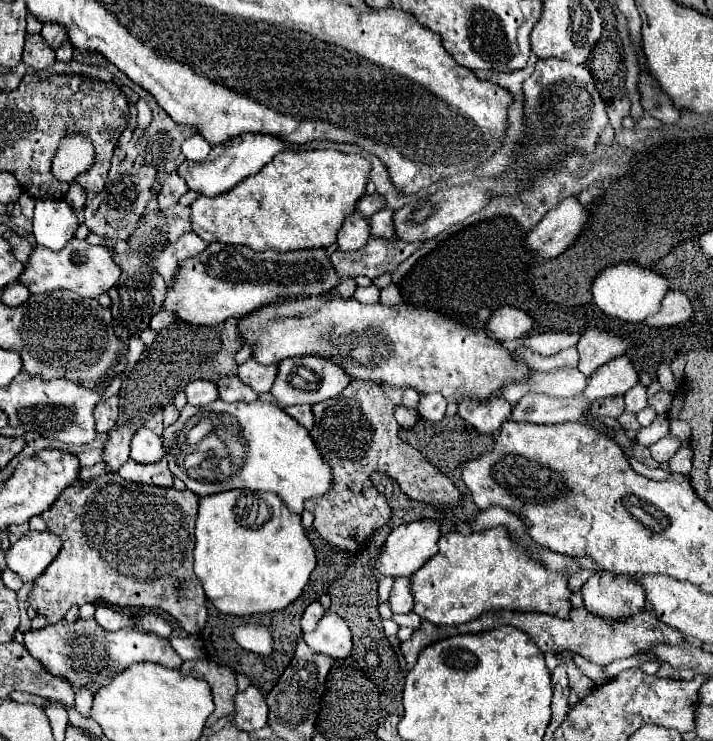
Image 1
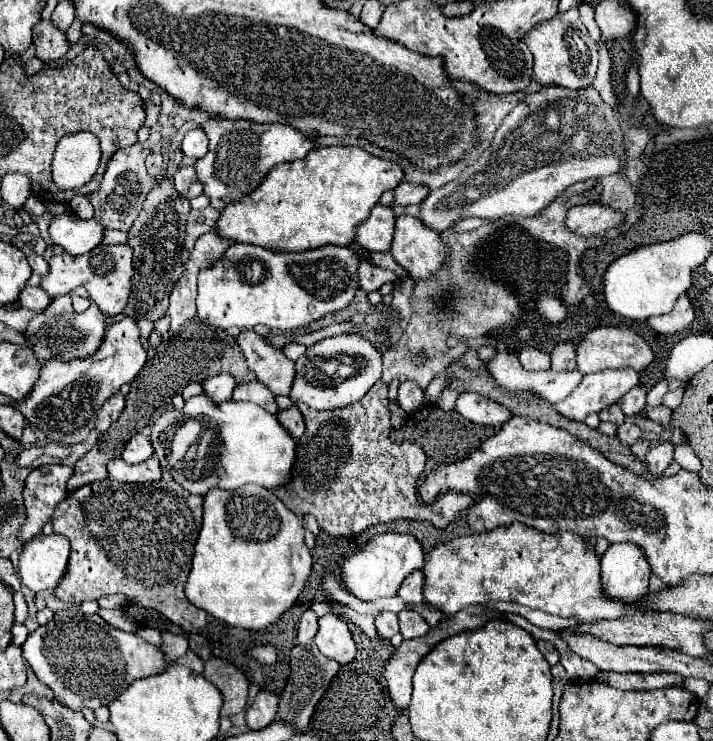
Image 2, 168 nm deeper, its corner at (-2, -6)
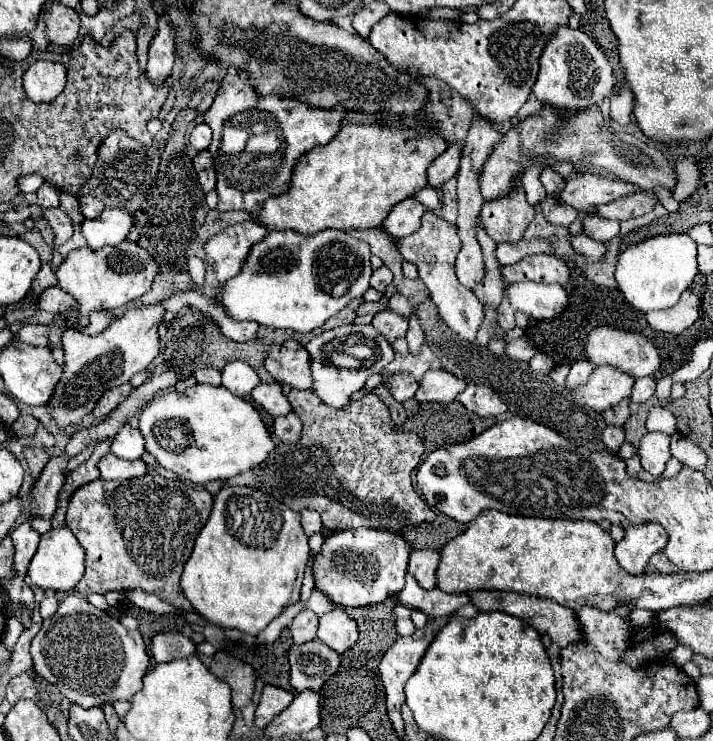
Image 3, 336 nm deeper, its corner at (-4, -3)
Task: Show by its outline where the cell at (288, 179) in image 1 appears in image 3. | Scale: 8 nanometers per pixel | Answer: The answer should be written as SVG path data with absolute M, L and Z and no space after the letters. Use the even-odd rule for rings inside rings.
M346 124L326 146L316 146L304 154L284 196L274 196L264 202L264 208L254 216L266 228L274 230L296 230L300 234L316 234L326 228L352 230L352 228L378 228L394 208L394 204L414 196L414 192L428 186L428 166L448 148L446 140L434 134L422 136L416 130L392 128L384 124Z

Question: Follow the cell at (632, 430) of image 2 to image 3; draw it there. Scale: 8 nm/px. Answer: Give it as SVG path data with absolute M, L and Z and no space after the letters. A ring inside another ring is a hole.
M606 426L602 430L602 442L610 452L618 452L618 448L624 444L624 430L616 426Z

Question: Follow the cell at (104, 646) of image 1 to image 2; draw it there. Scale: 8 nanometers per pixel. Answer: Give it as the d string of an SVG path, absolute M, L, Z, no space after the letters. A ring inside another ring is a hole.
M68 607L68 609L56 611L48 625L38 627L34 633L28 635L26 643L22 645L22 651L24 651L24 659L28 661L28 665L36 673L36 677L54 691L54 697L62 705L66 705L74 711L78 711L80 707L96 709L100 705L108 705L108 703L112 703L114 697L118 697L122 691L126 691L126 687L132 681L150 677L150 675L158 675L158 673L166 671L170 665L166 655L152 643L142 641L138 635L110 627L100 615L82 615L78 611L78 607Z

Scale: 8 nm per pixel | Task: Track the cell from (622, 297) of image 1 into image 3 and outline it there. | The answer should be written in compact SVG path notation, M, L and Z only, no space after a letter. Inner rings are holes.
M688 234L656 236L628 246L616 264L618 288L624 294L626 302L630 302L640 312L672 308L680 300L680 294L692 284L696 274L696 242Z

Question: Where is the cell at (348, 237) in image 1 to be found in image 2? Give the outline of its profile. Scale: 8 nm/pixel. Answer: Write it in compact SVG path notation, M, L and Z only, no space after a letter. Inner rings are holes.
M376 205L368 219L356 227L354 243L366 251L388 251L394 235L394 211L384 205Z

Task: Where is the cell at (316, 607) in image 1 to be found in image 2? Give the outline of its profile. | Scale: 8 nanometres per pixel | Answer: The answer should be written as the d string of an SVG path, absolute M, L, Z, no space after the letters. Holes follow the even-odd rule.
M306 609L298 623L298 641L304 645L312 643L316 631L318 631L318 615L312 609Z

